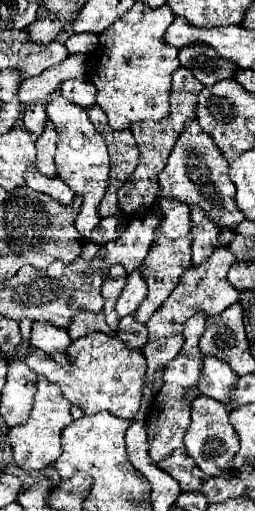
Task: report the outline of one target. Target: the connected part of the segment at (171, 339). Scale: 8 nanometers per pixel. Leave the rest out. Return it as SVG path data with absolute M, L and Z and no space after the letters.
M229 248L213 250L213 254L209 256L209 260L205 264L191 266L189 270L185 270L181 274L177 288L161 304L161 310L157 310L157 314L153 314L153 318L147 322L149 342L145 344L143 356L147 360L147 384L149 384L149 388L153 388L153 374L179 354L179 350L183 346L185 320L189 320L193 314L197 314L199 311L204 311L207 317L221 314L223 310L227 310L231 304L235 304L239 300L239 292L227 280L227 272L229 272L233 262L235 262L235 256L231 254Z

